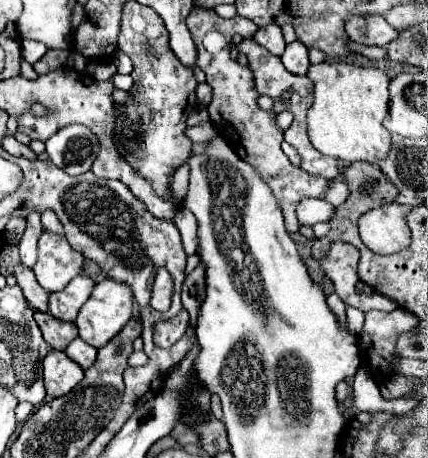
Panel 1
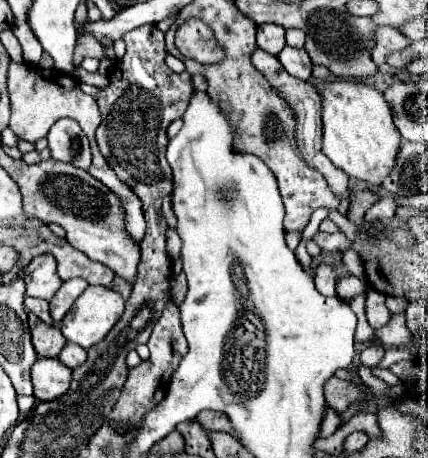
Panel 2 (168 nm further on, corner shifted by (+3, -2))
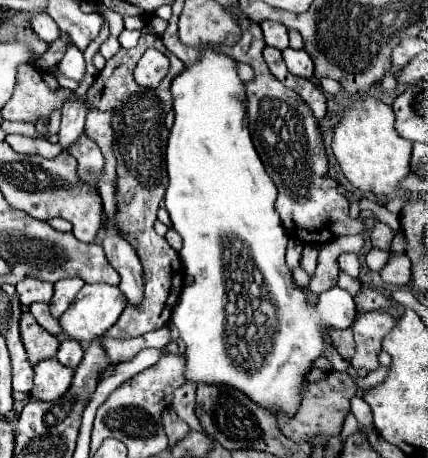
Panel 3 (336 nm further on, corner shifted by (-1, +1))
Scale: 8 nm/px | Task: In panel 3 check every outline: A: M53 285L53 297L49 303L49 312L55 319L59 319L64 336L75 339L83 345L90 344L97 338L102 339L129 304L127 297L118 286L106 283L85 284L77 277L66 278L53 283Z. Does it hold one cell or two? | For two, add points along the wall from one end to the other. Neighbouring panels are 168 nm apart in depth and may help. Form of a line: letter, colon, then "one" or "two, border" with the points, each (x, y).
A: two, border (84, 283), (73, 298), (73, 301), (59, 318)

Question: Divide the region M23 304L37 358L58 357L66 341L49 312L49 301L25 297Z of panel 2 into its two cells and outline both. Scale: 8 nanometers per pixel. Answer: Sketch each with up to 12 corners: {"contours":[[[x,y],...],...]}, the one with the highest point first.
{"contours":[[[25,297],[26,311],[44,324],[55,325],[49,301]],[[27,311],[37,358],[56,358],[66,341],[58,324]]]}

